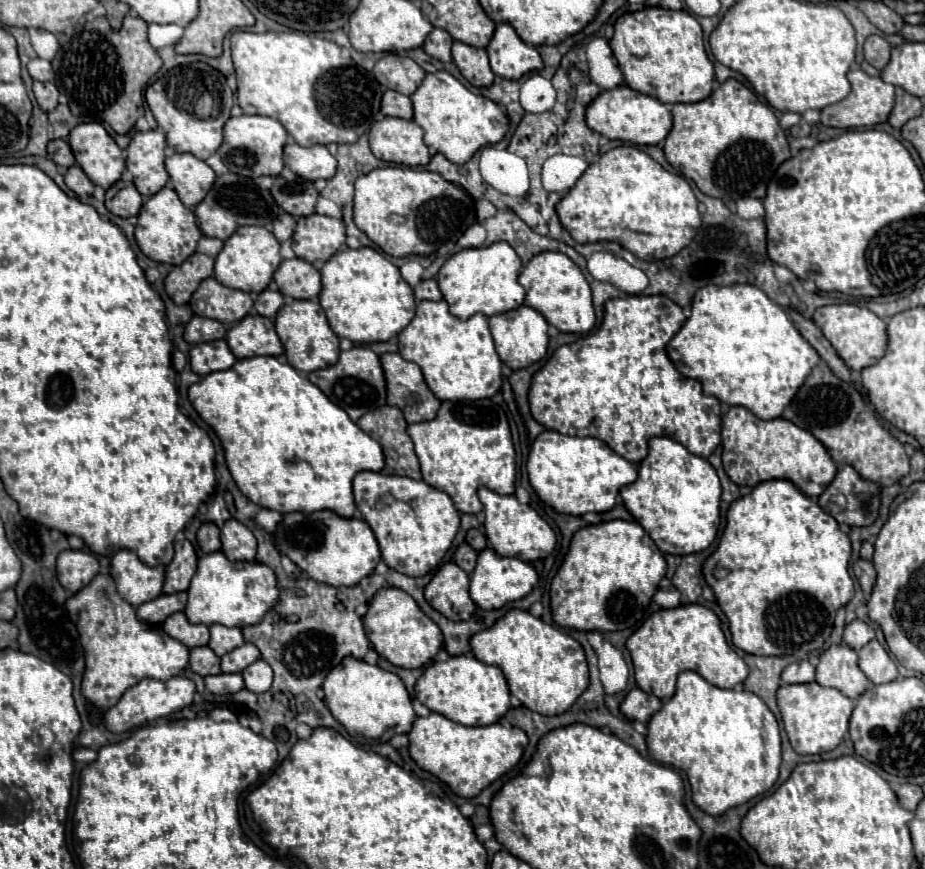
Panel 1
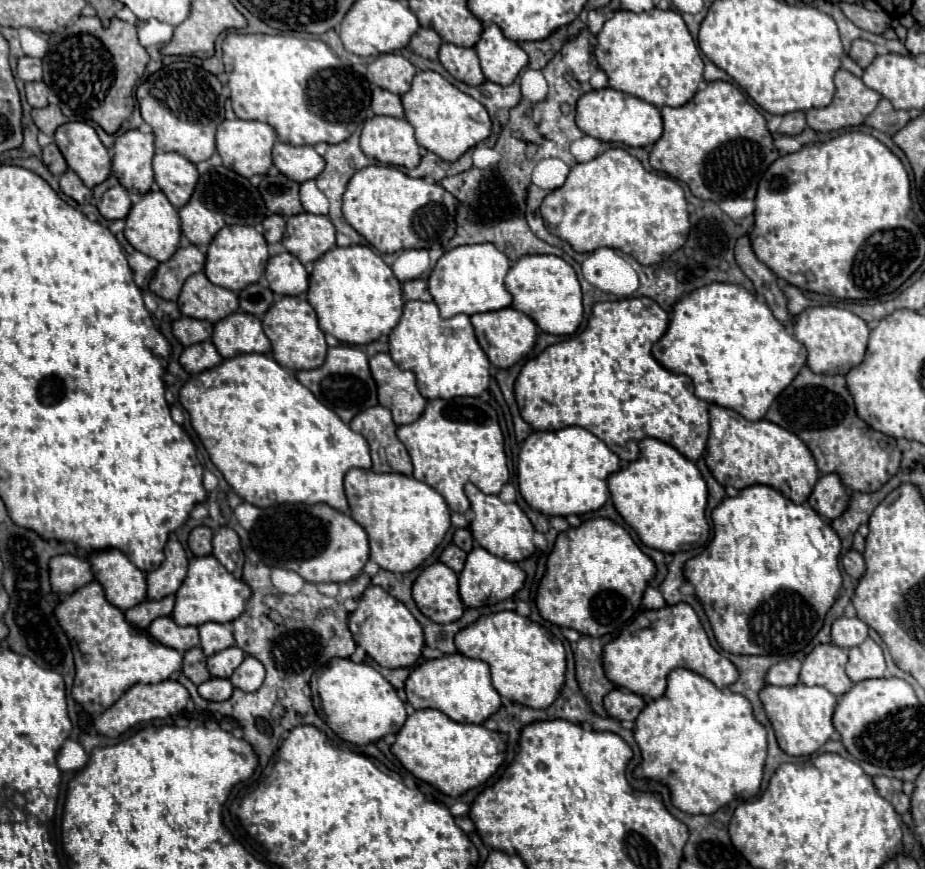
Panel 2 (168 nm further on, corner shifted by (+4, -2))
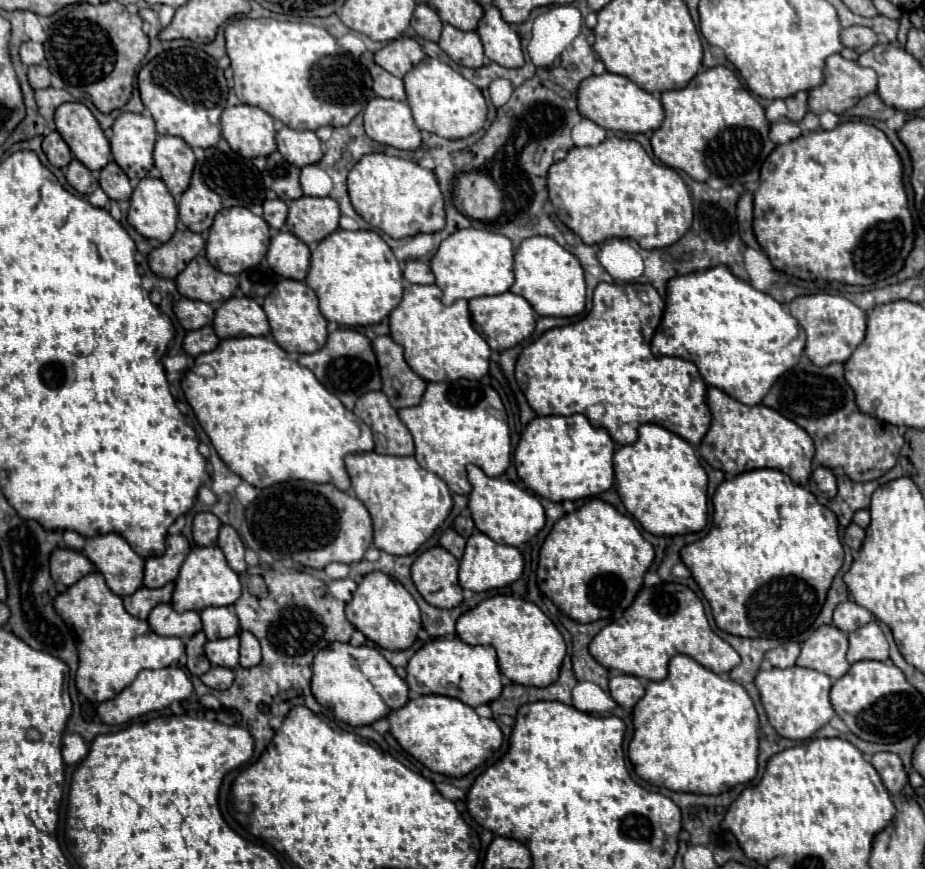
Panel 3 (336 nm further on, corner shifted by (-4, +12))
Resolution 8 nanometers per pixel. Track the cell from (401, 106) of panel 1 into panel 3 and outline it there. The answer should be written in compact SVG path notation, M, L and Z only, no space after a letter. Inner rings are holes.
M371 66L371 78L373 78L373 90L381 98L391 98L391 100L405 100L405 88L403 80L385 72L381 66Z

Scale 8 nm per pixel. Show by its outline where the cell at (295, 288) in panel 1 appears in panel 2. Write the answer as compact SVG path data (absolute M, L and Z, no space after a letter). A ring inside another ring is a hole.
M289 252L269 258L265 278L269 282L269 288L279 296L301 296L309 290L307 270Z

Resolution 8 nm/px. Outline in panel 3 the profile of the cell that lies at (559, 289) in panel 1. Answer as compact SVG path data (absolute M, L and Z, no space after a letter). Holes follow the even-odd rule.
M531 236L515 250L513 294L523 296L539 316L577 316L585 310L585 278L579 260L553 238Z

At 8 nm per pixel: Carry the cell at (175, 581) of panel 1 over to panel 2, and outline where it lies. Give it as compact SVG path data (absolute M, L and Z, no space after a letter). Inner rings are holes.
M171 538L165 546L165 562L161 568L147 574L147 596L161 600L175 594L187 574L187 554L177 538Z

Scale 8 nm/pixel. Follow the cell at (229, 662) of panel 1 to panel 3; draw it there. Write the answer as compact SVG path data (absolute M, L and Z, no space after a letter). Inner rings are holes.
M237 636L205 642L203 650L205 650L205 656L209 658L209 662L215 666L235 668L239 664L239 638Z

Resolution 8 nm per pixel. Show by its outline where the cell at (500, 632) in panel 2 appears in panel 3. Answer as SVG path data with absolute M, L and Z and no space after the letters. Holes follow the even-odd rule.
M493 596L461 614L455 624L457 638L469 646L489 644L497 650L501 674L523 686L549 686L557 680L565 656L565 642L555 624L533 604L513 596Z

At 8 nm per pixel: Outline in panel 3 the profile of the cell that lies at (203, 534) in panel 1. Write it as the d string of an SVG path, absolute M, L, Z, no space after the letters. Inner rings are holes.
M199 512L193 518L193 540L197 546L213 546L217 542L221 522L211 512Z

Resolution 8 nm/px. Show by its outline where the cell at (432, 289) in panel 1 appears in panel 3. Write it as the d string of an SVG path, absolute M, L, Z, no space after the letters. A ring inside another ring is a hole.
M407 260L403 276L411 284L433 284L433 272L425 260Z

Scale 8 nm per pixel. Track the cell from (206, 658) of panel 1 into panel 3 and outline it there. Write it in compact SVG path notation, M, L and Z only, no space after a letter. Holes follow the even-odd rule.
M197 632L187 642L187 670L193 676L201 676L201 674L205 674L211 668L209 660L203 654L203 644L205 642L207 642L207 638L205 638L203 632Z

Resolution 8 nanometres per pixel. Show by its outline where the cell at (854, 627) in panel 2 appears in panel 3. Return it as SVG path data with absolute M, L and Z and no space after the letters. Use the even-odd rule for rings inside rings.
M847 600L837 604L835 612L833 612L833 626L837 626L843 632L853 632L859 626L863 626L865 622L869 622L873 616L869 610L865 610L863 606Z

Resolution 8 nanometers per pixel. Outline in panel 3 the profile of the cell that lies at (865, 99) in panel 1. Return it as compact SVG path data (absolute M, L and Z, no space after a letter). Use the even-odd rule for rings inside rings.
M833 54L827 58L823 76L825 76L823 84L809 92L809 110L813 114L823 114L827 110L833 114L843 114L845 110L855 106L861 98L875 92L875 88L877 88L877 74L871 68L857 66L857 62L845 60L841 54Z

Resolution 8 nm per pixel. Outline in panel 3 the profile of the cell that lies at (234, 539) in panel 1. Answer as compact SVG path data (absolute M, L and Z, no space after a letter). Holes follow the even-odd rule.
M221 526L217 546L223 550L231 570L235 570L237 574L243 574L247 570L247 564L245 564L245 546L243 546L243 542L241 542L241 538L235 532L233 526Z

